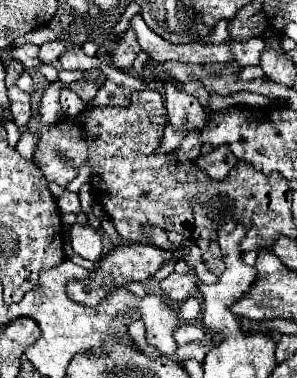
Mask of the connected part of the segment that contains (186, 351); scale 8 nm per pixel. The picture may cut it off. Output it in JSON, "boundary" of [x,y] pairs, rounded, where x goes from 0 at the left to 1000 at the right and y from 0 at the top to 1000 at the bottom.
{"boundary":[[[687,892],[673,907],[633,907],[593,923],[593,950],[599,955],[626,955],[626,950],[660,950],[660,955],[687,955],[694,934],[721,918],[721,902],[734,902],[734,892]]]}

